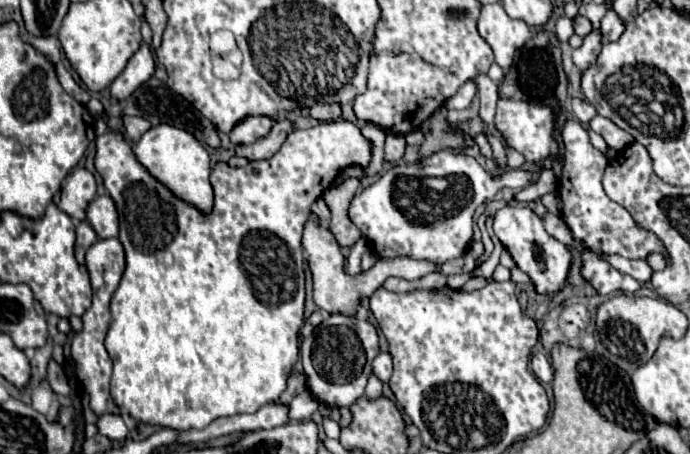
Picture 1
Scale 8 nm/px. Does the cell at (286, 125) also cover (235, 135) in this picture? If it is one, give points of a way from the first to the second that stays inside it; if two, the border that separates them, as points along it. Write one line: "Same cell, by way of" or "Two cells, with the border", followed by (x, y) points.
Two cells, with the border (236, 145), (253, 144), (256, 143), (258, 140), (265, 138), (270, 133), (270, 130), (275, 126), (275, 123), (277, 122)

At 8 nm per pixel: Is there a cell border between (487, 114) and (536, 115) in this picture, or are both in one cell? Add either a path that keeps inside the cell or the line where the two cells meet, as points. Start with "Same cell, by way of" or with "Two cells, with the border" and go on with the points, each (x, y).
Two cells, with the border (500, 97), (497, 101), (496, 123), (499, 127), (499, 131), (503, 134), (503, 137), (506, 138), (506, 140), (508, 141), (509, 146)

